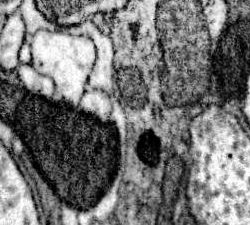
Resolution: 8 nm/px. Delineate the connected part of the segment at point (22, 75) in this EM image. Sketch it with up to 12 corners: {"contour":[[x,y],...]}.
{"contour":[[19,64],[17,74],[27,92],[55,100],[55,82],[33,66]]}

